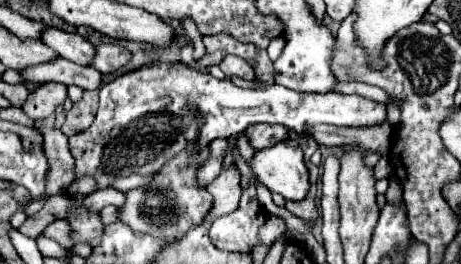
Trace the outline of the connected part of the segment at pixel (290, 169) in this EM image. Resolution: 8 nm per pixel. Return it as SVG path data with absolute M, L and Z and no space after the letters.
M292 138L256 150L248 164L260 184L270 192L282 194L286 200L302 200L310 188L302 148Z

